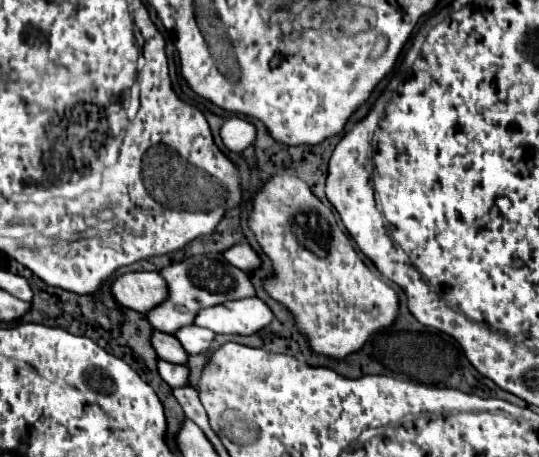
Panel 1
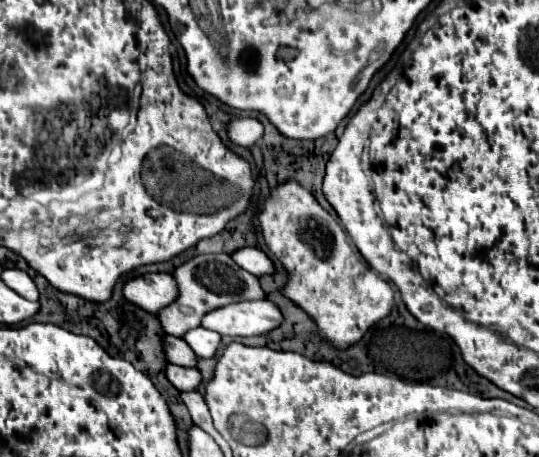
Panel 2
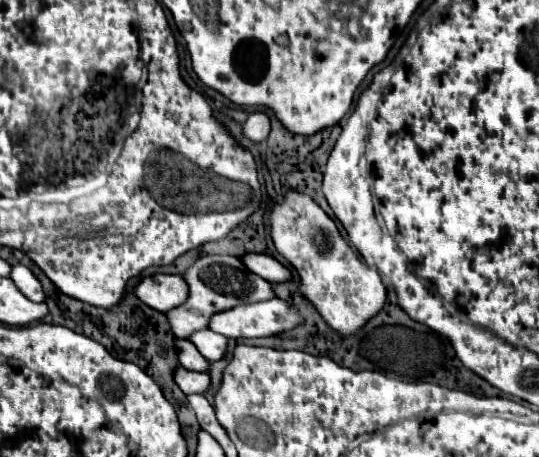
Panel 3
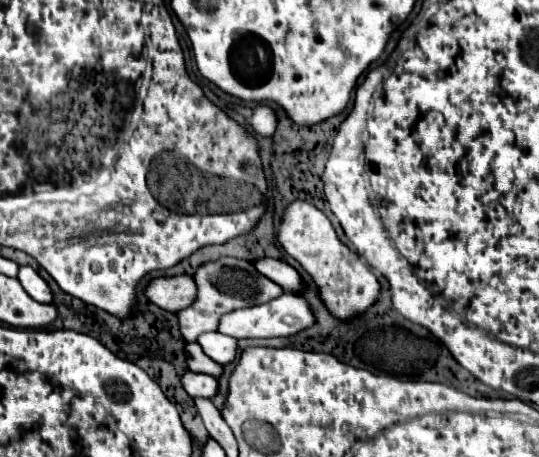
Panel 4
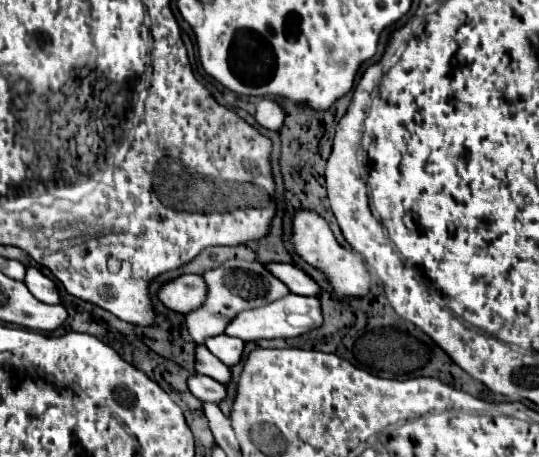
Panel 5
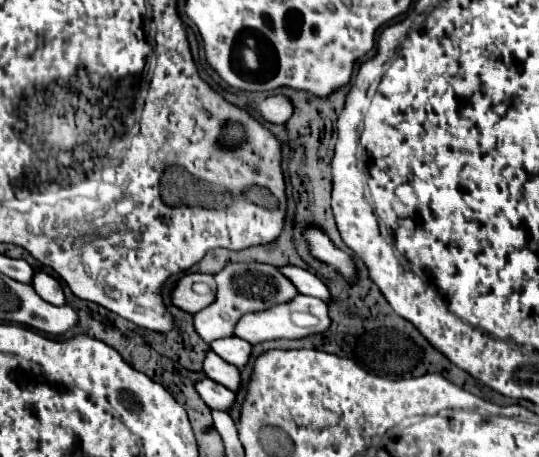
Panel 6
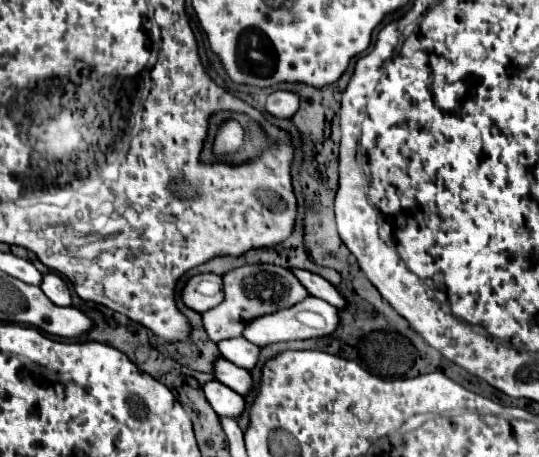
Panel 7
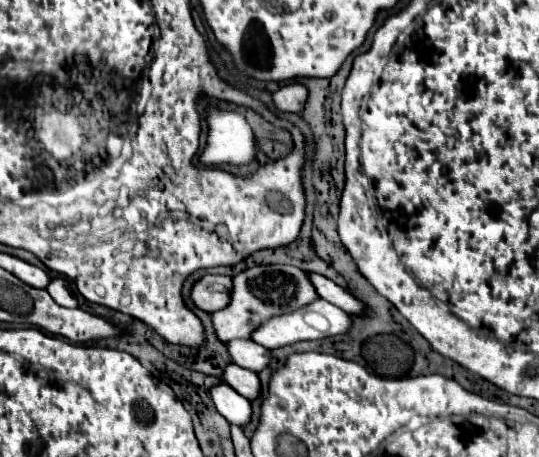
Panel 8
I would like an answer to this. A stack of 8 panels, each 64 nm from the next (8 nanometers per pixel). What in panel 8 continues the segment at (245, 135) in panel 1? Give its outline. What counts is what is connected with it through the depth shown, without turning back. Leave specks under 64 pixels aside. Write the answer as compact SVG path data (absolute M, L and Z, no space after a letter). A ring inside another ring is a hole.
M292 84L292 86L284 86L280 88L278 92L272 94L272 102L274 102L274 108L280 110L280 112L302 112L304 108L304 102L306 102L306 88L300 86L300 84Z

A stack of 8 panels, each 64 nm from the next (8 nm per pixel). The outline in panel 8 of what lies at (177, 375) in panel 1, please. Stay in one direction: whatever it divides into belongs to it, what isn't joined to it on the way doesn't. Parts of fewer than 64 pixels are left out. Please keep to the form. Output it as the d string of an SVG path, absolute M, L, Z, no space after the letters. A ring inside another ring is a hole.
M220 382L216 386L210 388L210 398L216 406L216 410L230 422L236 426L244 426L250 422L252 416L252 408L250 402L240 396L236 390L232 390L228 384Z

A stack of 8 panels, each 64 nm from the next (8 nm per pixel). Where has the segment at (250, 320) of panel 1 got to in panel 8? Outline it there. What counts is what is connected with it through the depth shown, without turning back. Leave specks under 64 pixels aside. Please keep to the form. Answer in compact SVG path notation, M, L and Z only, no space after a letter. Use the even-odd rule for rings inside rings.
M316 300L304 308L298 308L296 312L290 312L286 316L274 316L272 320L266 320L264 324L260 324L260 328L256 328L256 332L252 332L250 340L254 340L256 344L264 346L264 348L280 348L286 344L294 344L294 342L302 342L302 340L320 340L326 336L336 336L336 334L344 334L348 332L352 320L346 312L342 312L340 308L336 308L334 304L328 304L326 300Z

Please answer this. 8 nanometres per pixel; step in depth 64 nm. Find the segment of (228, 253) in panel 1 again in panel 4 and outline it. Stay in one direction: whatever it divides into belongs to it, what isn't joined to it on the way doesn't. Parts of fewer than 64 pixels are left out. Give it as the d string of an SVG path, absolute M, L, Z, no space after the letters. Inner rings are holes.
M258 258L252 264L256 270L260 270L260 274L268 276L272 282L280 284L284 290L288 290L288 292L302 290L300 274L292 266L288 266L286 262L276 260L276 258Z

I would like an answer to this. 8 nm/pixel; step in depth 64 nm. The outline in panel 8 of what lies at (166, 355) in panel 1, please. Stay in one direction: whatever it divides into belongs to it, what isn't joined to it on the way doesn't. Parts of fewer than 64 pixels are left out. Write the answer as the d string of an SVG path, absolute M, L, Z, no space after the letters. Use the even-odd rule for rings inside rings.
M228 364L228 368L224 368L222 382L226 382L230 388L234 388L238 394L242 394L248 400L254 400L260 394L260 380L256 372L240 368L236 364Z

